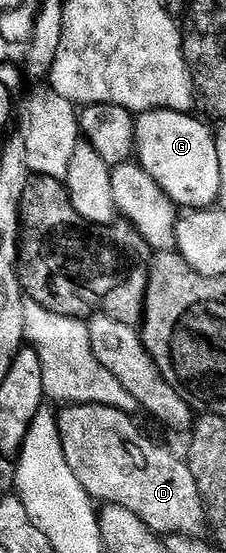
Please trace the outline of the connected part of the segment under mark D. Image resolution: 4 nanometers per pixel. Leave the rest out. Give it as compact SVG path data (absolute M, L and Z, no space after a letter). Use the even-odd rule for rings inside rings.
M75 403L63 406L61 411L56 420L64 457L68 459L72 473L76 473L76 481L84 485L91 499L102 505L120 505L120 509L136 513L136 517L140 517L140 521L144 521L144 525L159 537L198 537L202 530L207 530L206 512L189 462L182 460L181 463L172 452L145 439L130 420L131 416L115 407Z

